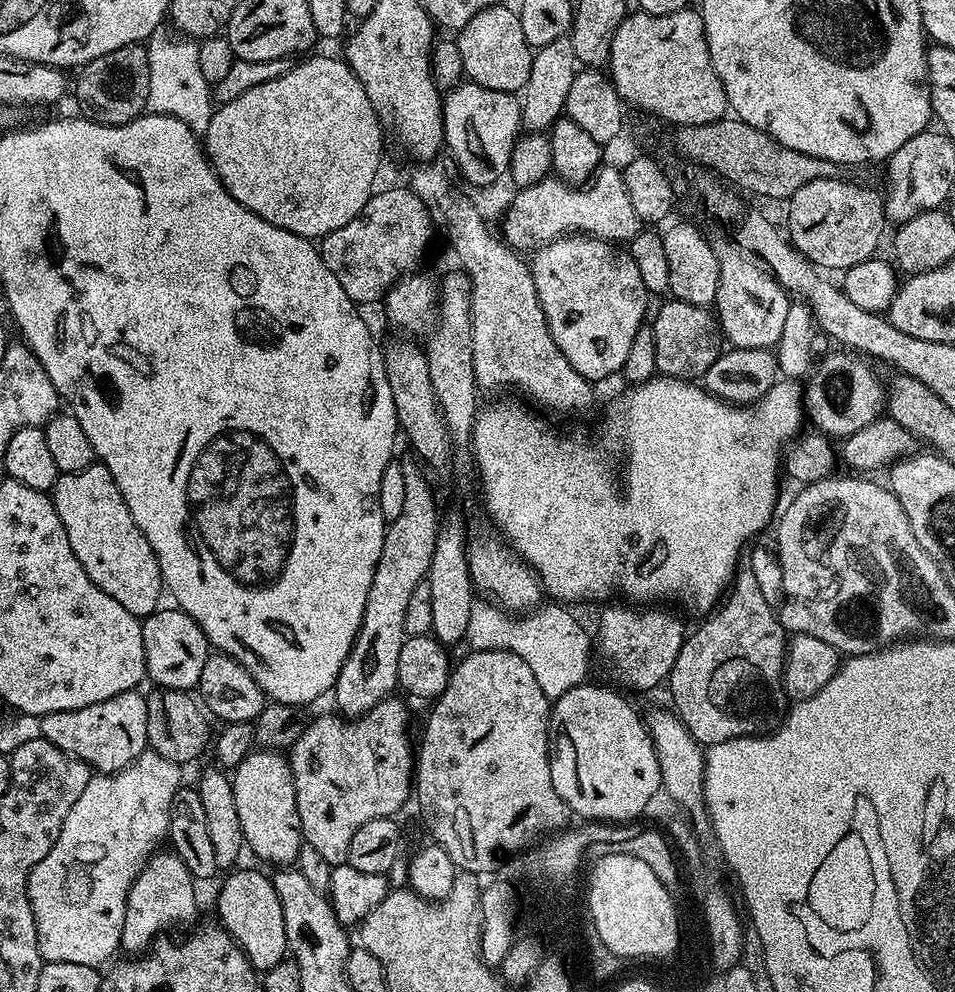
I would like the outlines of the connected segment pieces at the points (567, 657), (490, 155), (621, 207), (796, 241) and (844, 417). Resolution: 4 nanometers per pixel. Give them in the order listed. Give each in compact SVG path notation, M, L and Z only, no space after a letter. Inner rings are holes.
M473 603L471 608L464 639L471 651L502 649L518 654L533 671L538 686L550 702L554 702L562 694L568 693L577 684L585 681L590 654L592 655L592 640L579 620L564 609L567 607L552 604L549 610L540 608L517 616L497 605L483 603Z
M463 82L443 97L444 144L452 151L460 172L476 188L488 188L505 179L508 163L522 132L520 101L513 93Z
M601 167L591 181L583 186L566 184L559 178L549 178L534 186L519 189L515 194L517 196L509 202L508 209L504 212L504 233L502 233L503 241L509 248L515 250L523 250L522 248L535 250L544 244L549 244L552 240L557 240L559 236L569 234L583 234L596 236L599 240L627 242L633 240L642 230L642 222L638 218L638 213L634 211L634 205L630 203L630 194L626 194L624 174L619 167Z
M818 178L806 182L787 201L788 228L787 235L796 251L802 253L811 264L821 270L837 268L843 270L850 266L858 266L858 262L866 262L877 255L876 247L880 244L880 235L884 232L886 217L884 215L884 201L879 191L863 188L860 184L851 184L845 178Z
M848 350L832 352L820 365L811 369L808 382L803 389L804 411L807 419L812 420L811 427L829 438L847 438L853 436L862 426L874 422L886 408L886 384L871 368L863 355Z

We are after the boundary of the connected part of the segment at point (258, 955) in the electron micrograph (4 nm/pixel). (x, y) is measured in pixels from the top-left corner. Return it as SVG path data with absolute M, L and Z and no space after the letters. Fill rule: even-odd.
M241 867L227 873L224 885L220 888L220 897L216 900L216 912L219 923L234 938L234 942L246 954L248 961L257 972L263 974L278 966L289 955L288 943L286 942L286 922L282 922L282 902L278 902L278 894L274 890L271 879L267 875L255 872L252 868Z

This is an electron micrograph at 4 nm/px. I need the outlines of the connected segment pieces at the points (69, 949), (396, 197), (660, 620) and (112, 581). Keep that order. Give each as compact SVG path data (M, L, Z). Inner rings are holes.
M145 750L135 762L122 770L93 775L78 802L70 806L70 814L66 814L66 822L62 822L58 842L50 846L50 854L46 854L46 858L42 858L42 862L38 862L28 875L28 897L34 910L40 954L45 961L79 962L81 966L94 968L107 965L113 959L111 956L121 951L126 898L140 871L157 855L161 847L159 844L167 841L170 802L174 802L174 794L182 786L180 772L181 765L170 758Z
M408 186L403 188L388 188L385 192L381 190L373 191L372 197L362 206L359 214L338 230L331 231L330 234L321 237L319 243L320 257L329 267L334 278L342 285L342 290L346 296L357 303L372 304L375 300L383 301L387 297L389 288L397 280L415 273L420 264L420 259L424 256L424 251L428 248L428 243L432 240L432 230L434 223L430 215L422 214L422 203Z
M616 603L601 607L604 609L600 612L600 629L594 632L595 651L600 651L601 658L616 667L616 676L622 683L640 692L648 692L659 684L661 687L672 673L678 650L682 650L686 627L674 613L663 612L663 607Z
M97 462L86 470L63 473L50 495L62 526L66 526L70 550L90 574L90 582L138 618L161 607L160 595L165 595L166 589L156 552L146 542L146 534L138 530L138 522L130 515L130 506L126 506L126 498L122 498L122 490L118 490L118 482L106 465Z

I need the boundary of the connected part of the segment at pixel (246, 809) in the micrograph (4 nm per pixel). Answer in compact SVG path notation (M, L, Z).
M253 750L231 773L231 778L247 851L268 864L276 864L272 866L295 865L304 836L300 833L294 778L287 759L279 752Z

